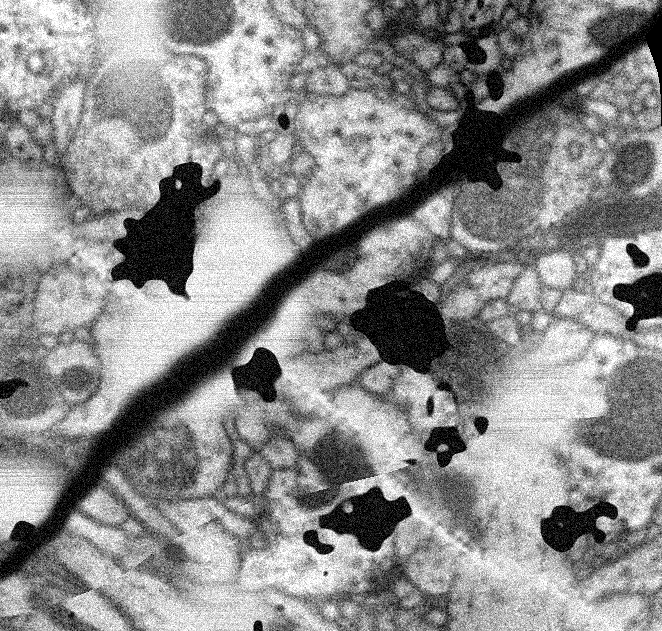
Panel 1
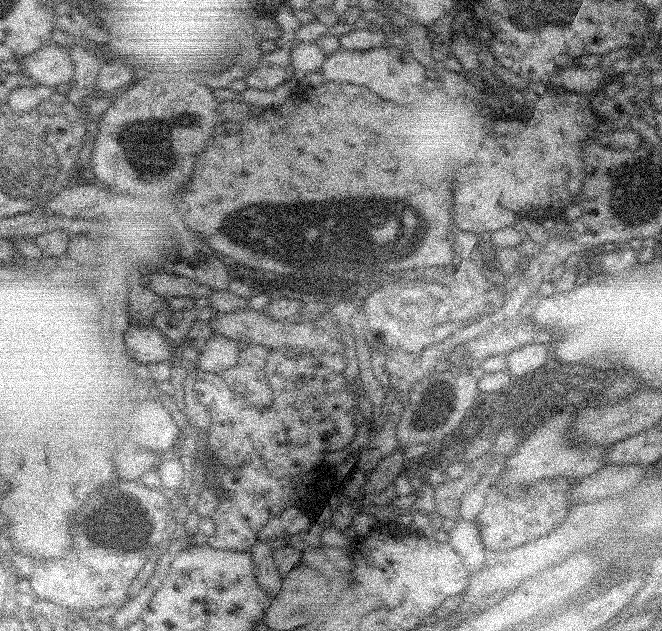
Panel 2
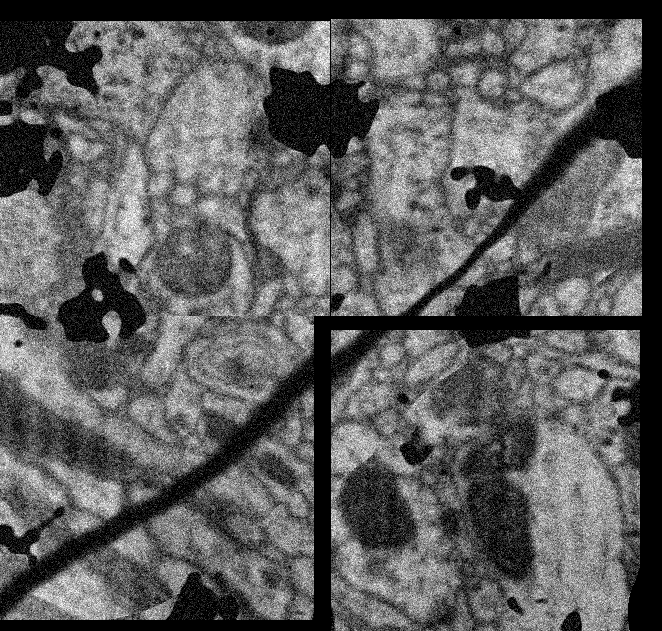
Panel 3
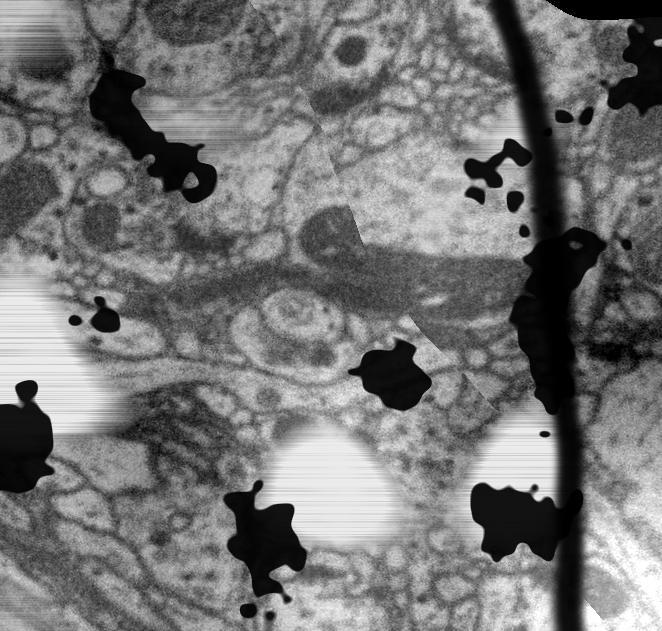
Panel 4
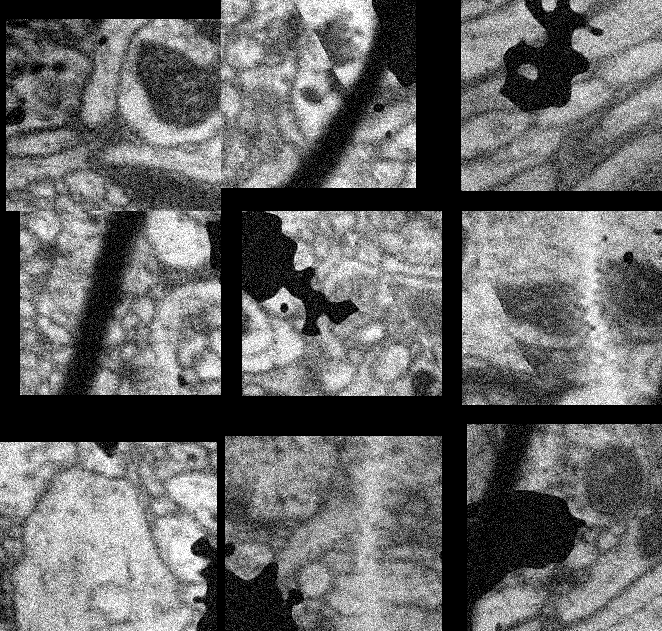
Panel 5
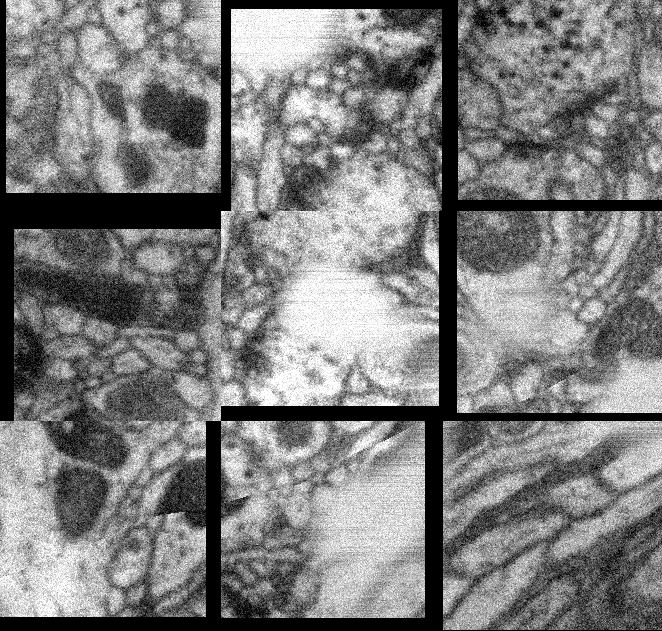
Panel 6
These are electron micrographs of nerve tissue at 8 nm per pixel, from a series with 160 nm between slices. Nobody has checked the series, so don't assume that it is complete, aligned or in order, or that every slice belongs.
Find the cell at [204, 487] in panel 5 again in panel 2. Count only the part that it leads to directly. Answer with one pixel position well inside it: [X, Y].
[148, 345]

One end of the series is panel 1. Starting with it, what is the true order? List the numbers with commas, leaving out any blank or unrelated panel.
1, 3, 6, 5, 2, 4

